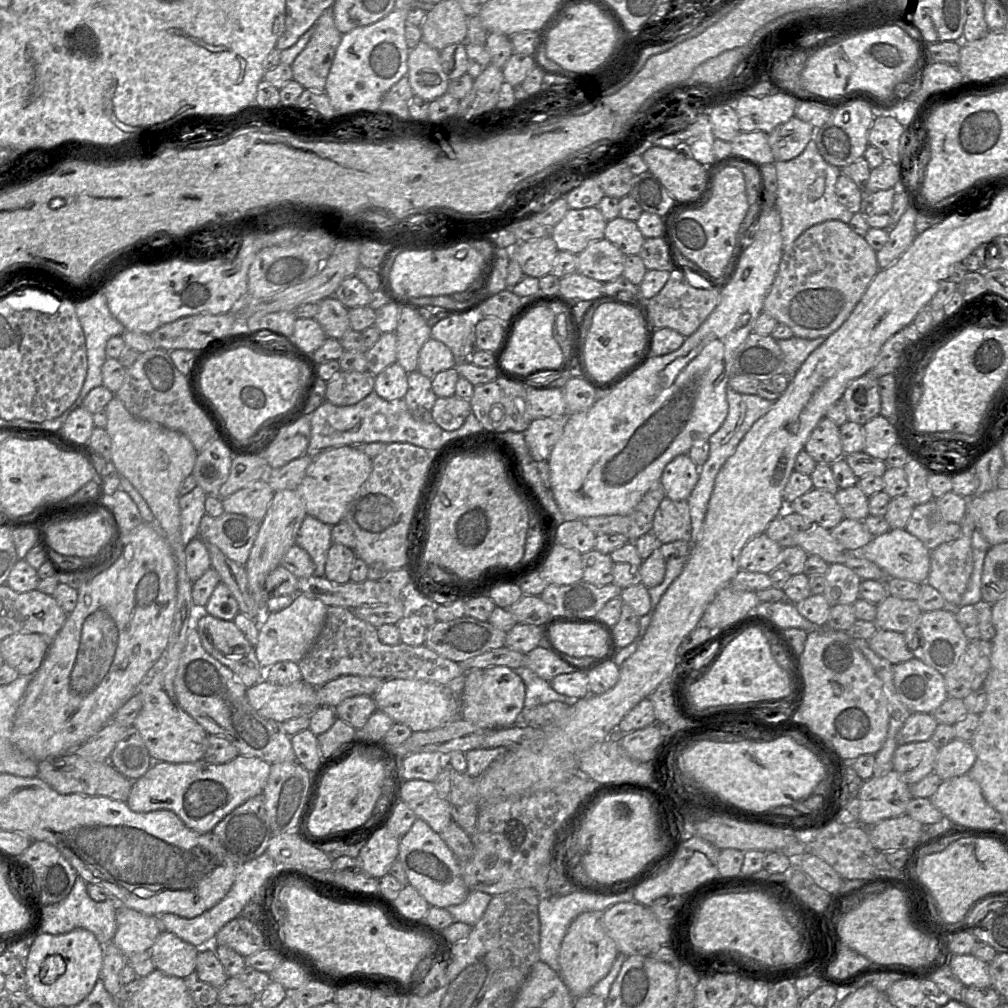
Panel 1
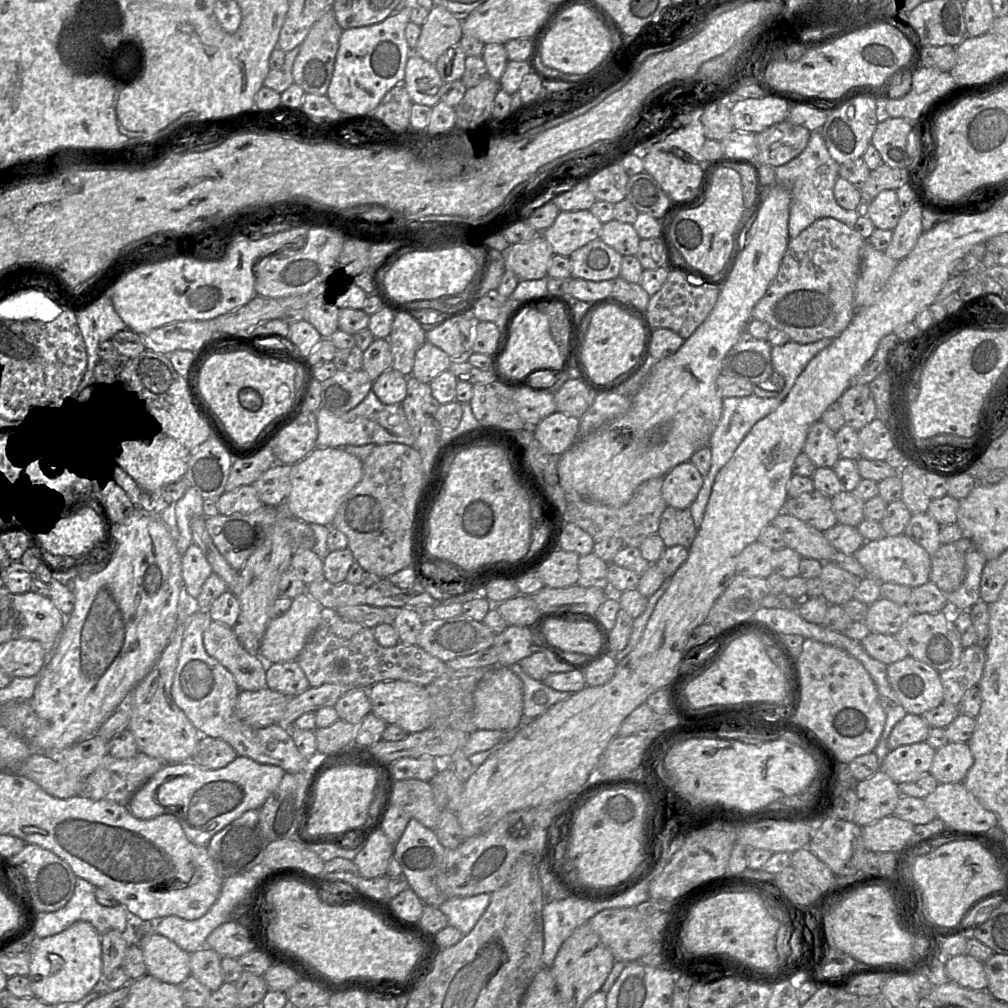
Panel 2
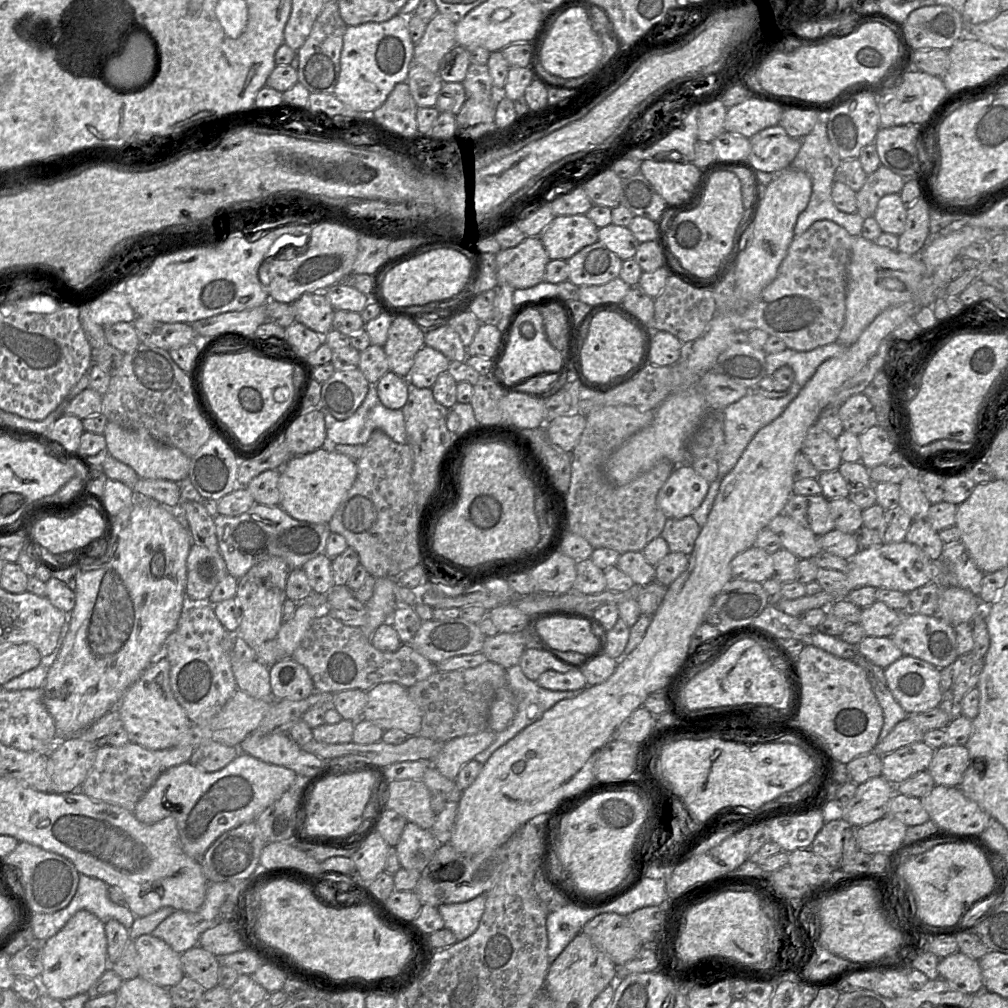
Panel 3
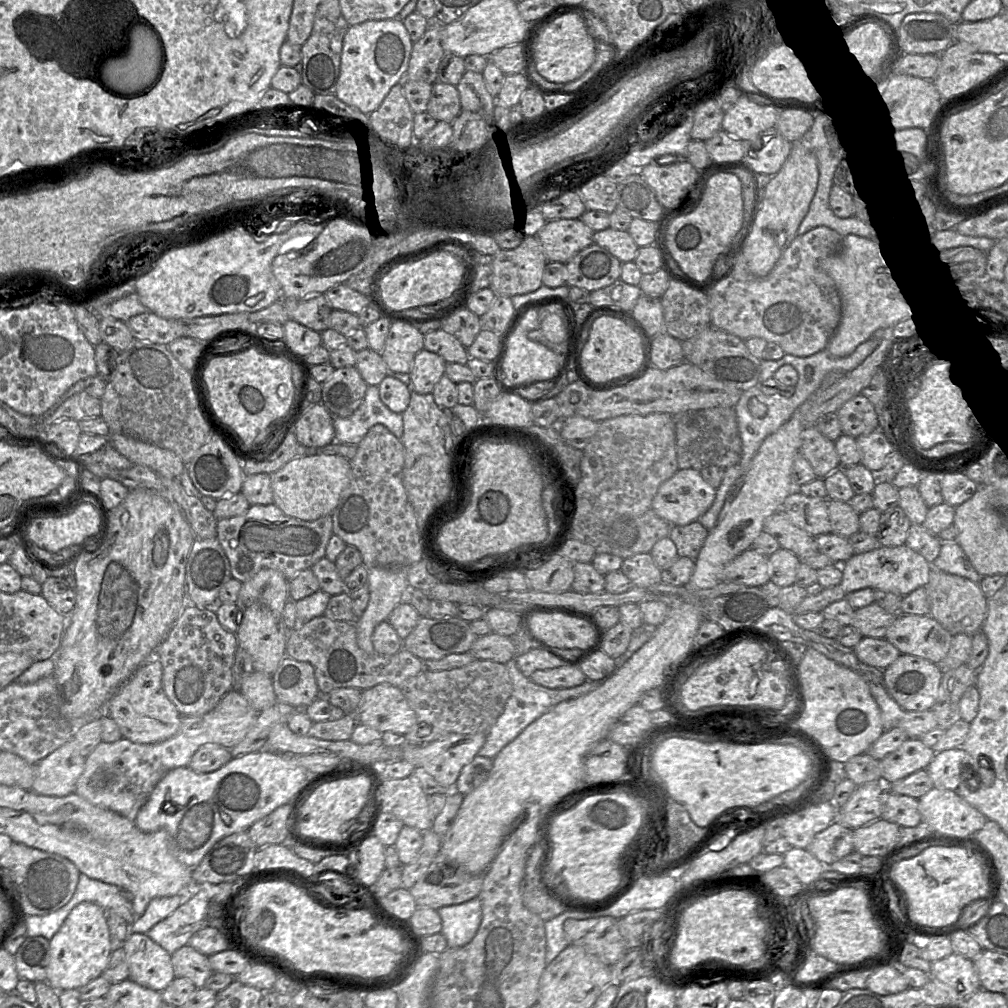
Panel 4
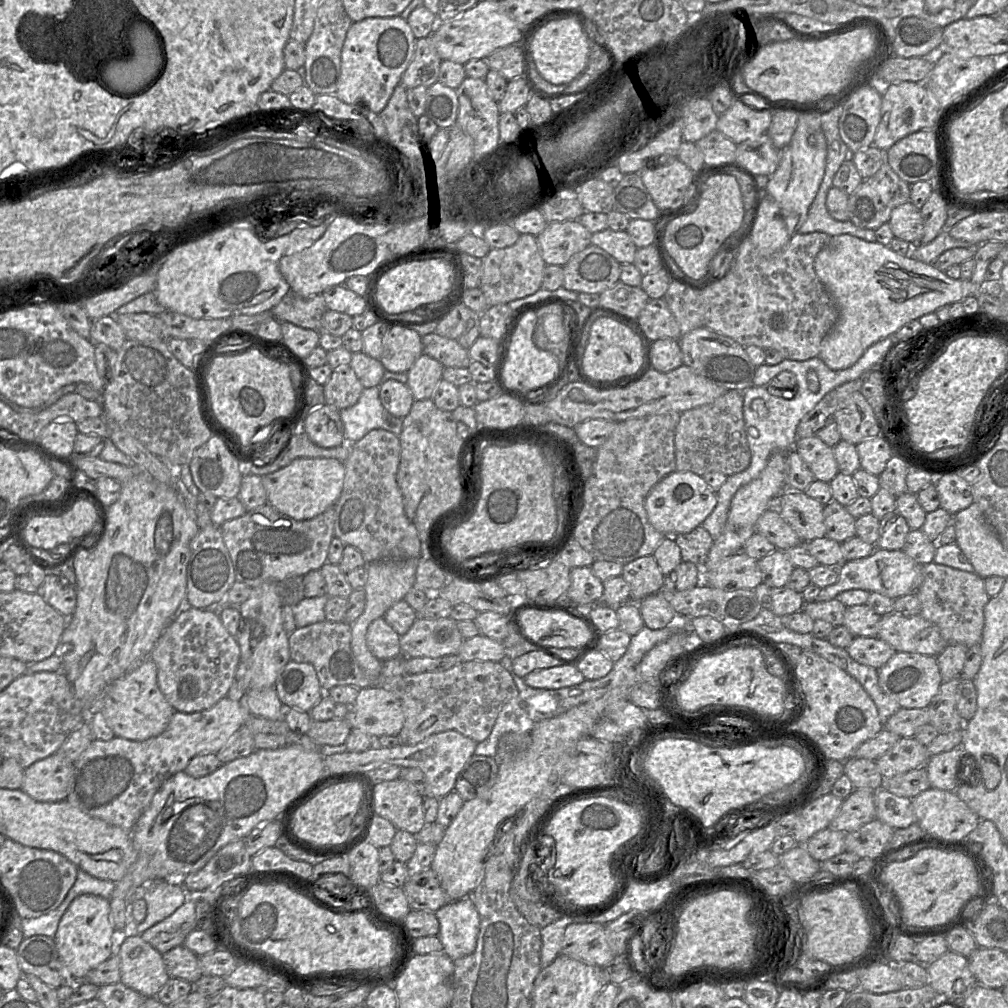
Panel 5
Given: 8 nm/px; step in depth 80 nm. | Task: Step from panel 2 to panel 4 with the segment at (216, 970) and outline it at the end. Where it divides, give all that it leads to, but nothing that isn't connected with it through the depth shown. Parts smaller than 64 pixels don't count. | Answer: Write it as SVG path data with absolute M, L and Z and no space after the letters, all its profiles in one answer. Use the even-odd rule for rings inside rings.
M188 945L172 953L171 962L175 976L190 980L196 988L203 988L213 973L208 956Z

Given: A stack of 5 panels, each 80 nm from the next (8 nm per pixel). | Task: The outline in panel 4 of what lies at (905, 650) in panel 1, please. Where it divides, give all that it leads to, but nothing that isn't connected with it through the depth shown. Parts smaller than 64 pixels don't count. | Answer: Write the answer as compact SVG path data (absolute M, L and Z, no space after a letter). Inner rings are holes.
M863 637L853 650L861 662L882 670L901 655L886 638Z

